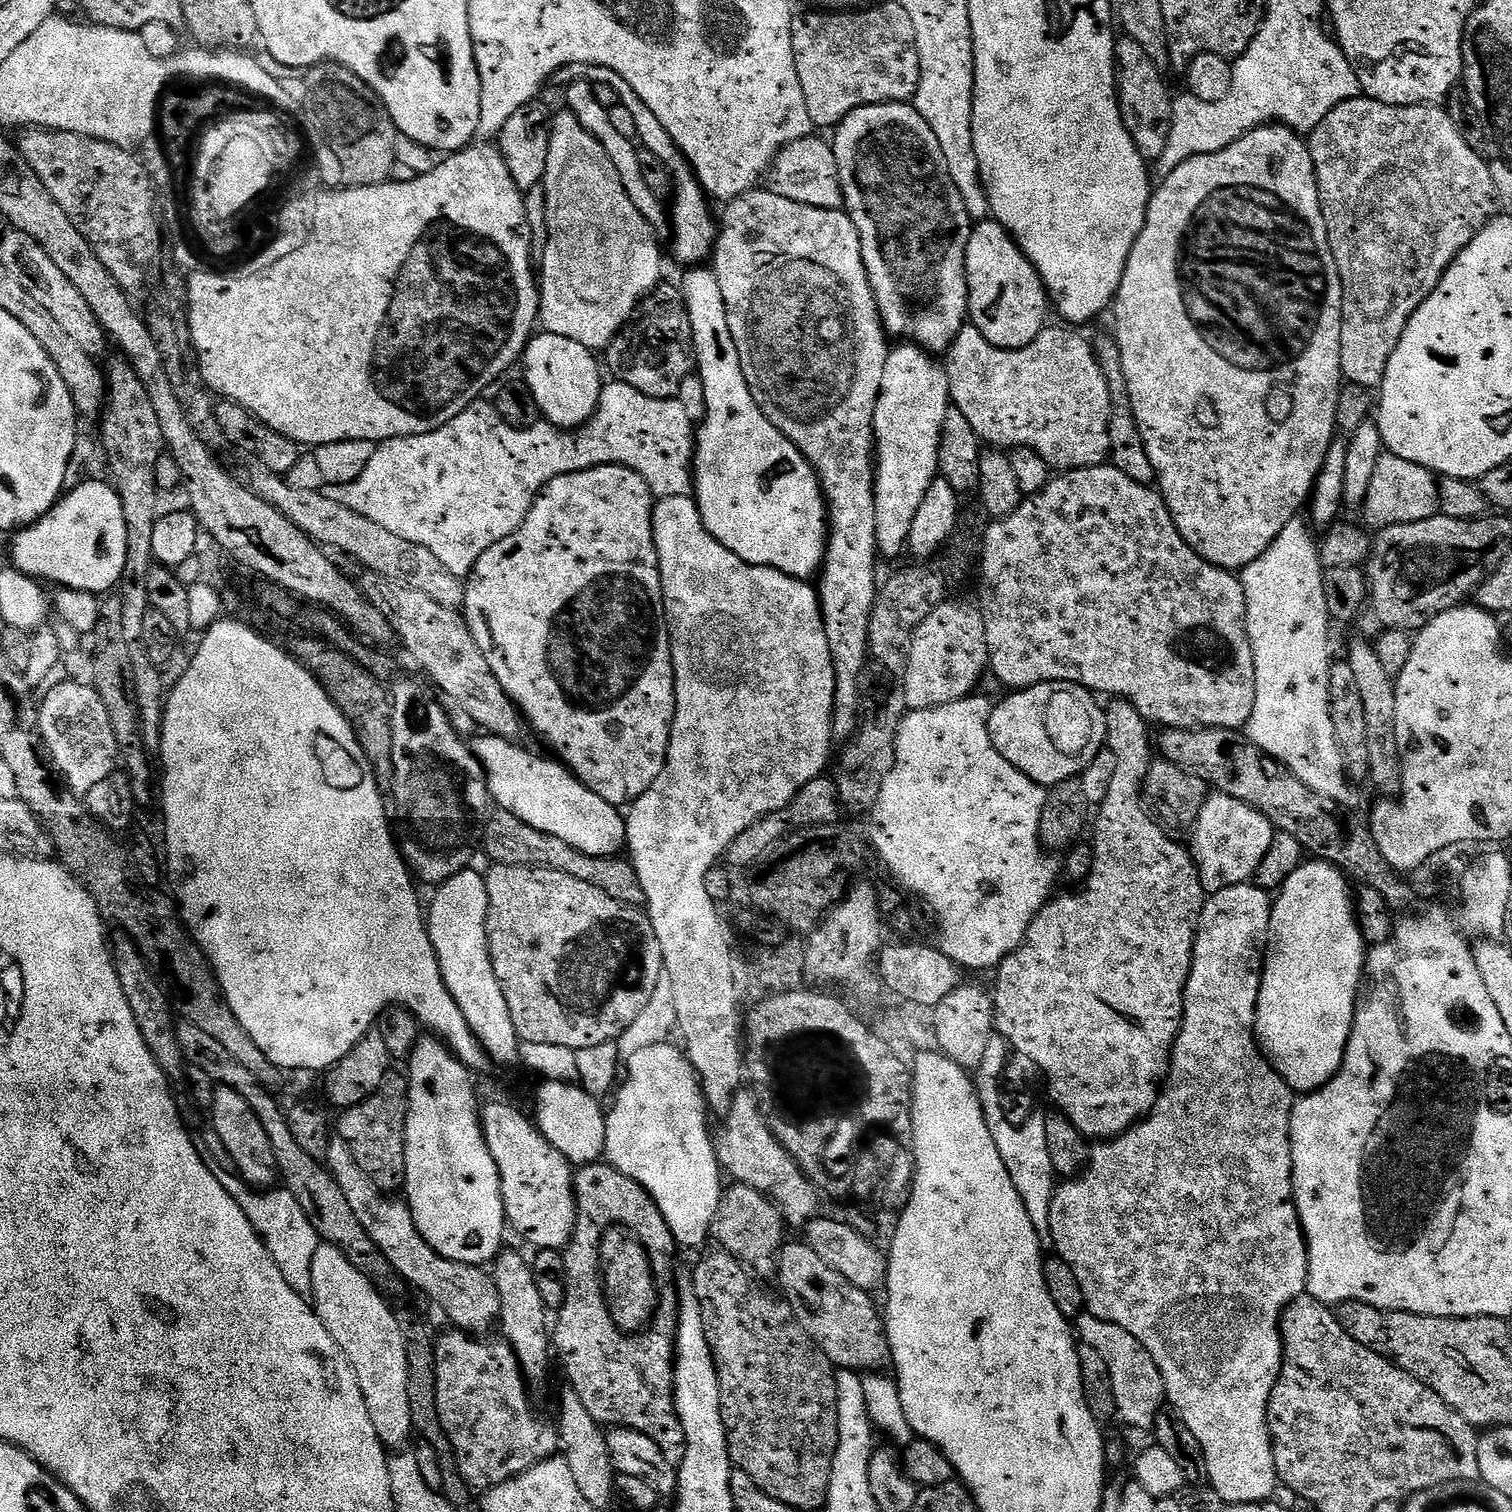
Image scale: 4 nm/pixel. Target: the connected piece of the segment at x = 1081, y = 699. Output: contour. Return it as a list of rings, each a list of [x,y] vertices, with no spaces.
[[[1066,682],[1013,691],[993,707],[988,719],[992,745],[1010,766],[1022,770],[1034,782],[1055,786],[1075,780],[1106,744],[1106,718],[1099,702],[1087,688]]]

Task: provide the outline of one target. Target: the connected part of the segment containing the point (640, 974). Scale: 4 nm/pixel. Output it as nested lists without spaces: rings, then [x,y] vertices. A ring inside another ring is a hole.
[[[493,863],[491,867],[492,869],[484,876],[486,893],[489,895],[487,926],[489,956],[519,1039],[526,1043],[541,1043],[542,1046],[568,1047],[574,1052],[586,1050],[586,1046],[602,1046],[616,1042],[638,1014],[649,1005],[659,975],[664,971],[662,946],[658,946],[658,934],[654,934],[654,926],[649,922],[647,915],[639,907],[618,902],[610,898],[610,894],[602,894],[602,890],[590,886],[590,882],[578,882],[578,878],[570,878],[570,874],[562,874],[558,870],[497,863]]]

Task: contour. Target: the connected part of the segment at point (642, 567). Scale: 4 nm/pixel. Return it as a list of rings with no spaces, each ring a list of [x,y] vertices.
[[[607,464],[606,466],[598,466],[590,470],[582,470],[581,472],[554,478],[536,495],[536,500],[532,504],[532,509],[526,514],[522,526],[518,526],[518,530],[514,534],[502,538],[502,542],[490,546],[490,550],[486,550],[486,554],[482,554],[478,558],[478,562],[472,568],[471,576],[467,577],[466,587],[464,589],[464,607],[462,609],[462,615],[466,623],[468,623],[470,634],[474,634],[474,642],[478,642],[478,650],[482,650],[482,654],[486,658],[486,663],[490,666],[490,670],[494,672],[494,678],[498,678],[502,690],[506,690],[506,694],[509,698],[516,703],[521,716],[523,716],[526,721],[527,727],[531,729],[531,731],[533,728],[533,730],[552,747],[551,755],[559,760],[573,776],[577,776],[585,786],[590,790],[594,790],[594,794],[598,794],[598,798],[602,798],[606,802],[617,806],[630,806],[633,804],[643,792],[650,790],[650,786],[658,778],[658,774],[662,774],[664,763],[668,760],[672,720],[676,716],[676,679],[674,678],[674,666],[672,665],[670,638],[668,637],[668,621],[664,619],[664,595],[662,594],[662,582],[660,581],[658,554],[656,553],[654,534],[652,533],[653,503],[654,497],[652,491],[650,490],[650,486],[646,486],[642,474],[638,474],[626,466]]]

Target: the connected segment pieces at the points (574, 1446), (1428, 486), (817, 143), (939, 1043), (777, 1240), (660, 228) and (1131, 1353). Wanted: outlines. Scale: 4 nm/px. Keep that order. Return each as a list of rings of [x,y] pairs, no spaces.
[[[568,1386],[560,1396],[560,1433],[559,1451],[562,1458],[570,1466],[570,1474],[574,1474],[574,1482],[578,1482],[578,1490],[582,1490],[582,1498],[590,1502],[594,1510],[600,1510],[611,1502],[616,1492],[617,1473],[612,1467],[610,1446],[605,1429],[594,1418],[590,1418],[590,1410],[582,1406],[582,1398],[575,1388]]]
[[[1390,451],[1380,455],[1362,509],[1363,523],[1369,529],[1379,530],[1399,524],[1422,522],[1439,512],[1440,486],[1436,473],[1418,466],[1418,462],[1406,462],[1406,458],[1398,458]]]
[[[813,134],[784,146],[768,169],[767,191],[782,198],[790,198],[790,202],[802,202],[806,206],[818,206],[822,210],[843,209],[844,195],[836,155],[831,143],[827,139],[819,140],[818,136]]]
[[[961,983],[936,1009],[931,1020],[933,1024],[935,1047],[949,1056],[955,1064],[965,1070],[979,1068],[986,1046],[994,1035],[994,1005],[989,989],[979,988],[976,984]]]
[[[733,1183],[731,1187],[725,1187],[721,1191],[718,1214],[714,1214],[712,1223],[711,1239],[717,1240],[720,1243],[717,1245],[723,1251],[751,1269],[757,1277],[775,1277],[781,1248],[786,1243],[784,1215],[771,1196],[763,1196],[758,1190],[745,1184]]]
[[[575,80],[572,84],[567,85],[563,92],[564,100],[568,103],[565,104],[567,111],[572,112],[574,118],[578,118],[578,122],[582,122],[582,126],[586,126],[586,130],[590,130],[590,134],[594,134],[594,138],[598,138],[598,142],[602,142],[602,150],[606,150],[606,154],[610,154],[610,162],[614,162],[614,170],[618,170],[618,178],[622,178],[622,186],[626,186],[626,194],[630,194],[630,202],[634,202],[634,206],[638,206],[638,214],[642,214],[642,218],[646,218],[646,222],[650,222],[657,237],[667,237],[670,232],[670,216],[666,211],[665,201],[659,200],[647,188],[637,145],[633,141],[622,138],[622,134],[618,134],[618,130],[614,130],[614,125],[610,123],[608,108],[602,106],[602,102],[598,102],[598,98],[594,98],[592,81]]]
[[[1087,1310],[1080,1313],[1074,1321],[1074,1332],[1080,1344],[1098,1350],[1098,1355],[1106,1362],[1106,1370],[1110,1370],[1110,1386],[1114,1386],[1114,1402],[1116,1415],[1125,1420],[1132,1428],[1155,1429],[1156,1420],[1162,1414],[1160,1407],[1165,1407],[1164,1383],[1162,1374],[1150,1358],[1146,1346],[1134,1338],[1122,1326],[1114,1326],[1114,1322],[1102,1322],[1102,1318],[1094,1318]]]

